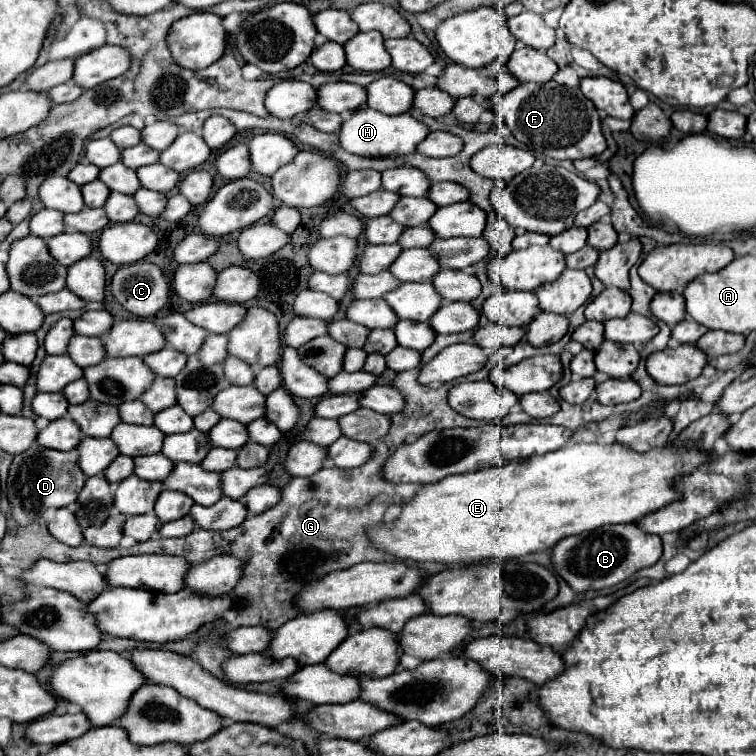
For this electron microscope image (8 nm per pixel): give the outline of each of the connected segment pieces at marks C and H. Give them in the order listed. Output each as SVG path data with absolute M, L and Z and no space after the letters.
M147 261L121 267L111 279L113 297L137 317L153 317L169 301L165 273Z
M357 109L355 113L347 115L339 129L339 141L341 147L347 149L349 153L361 155L361 157L399 157L399 155L409 155L417 149L417 145L429 135L429 127L409 113L401 115L385 115L373 109Z

